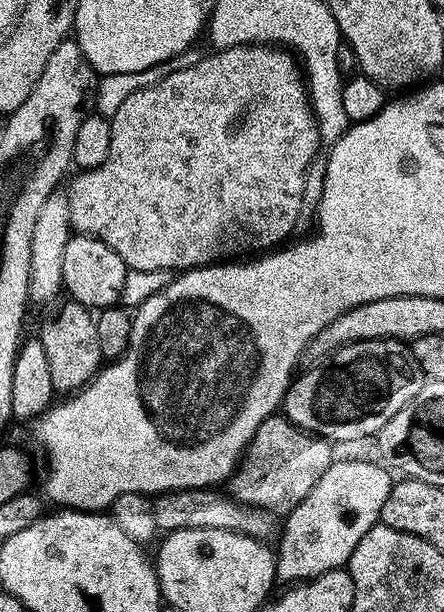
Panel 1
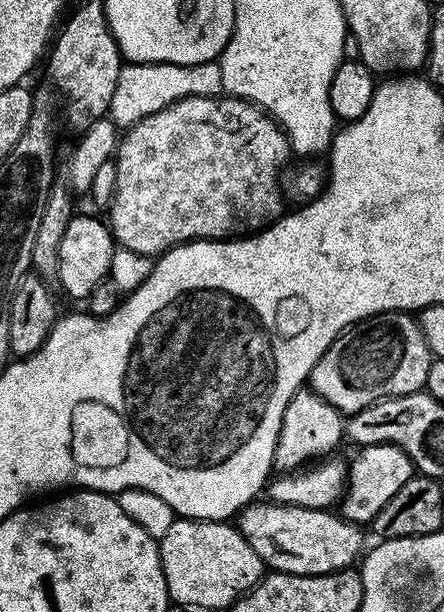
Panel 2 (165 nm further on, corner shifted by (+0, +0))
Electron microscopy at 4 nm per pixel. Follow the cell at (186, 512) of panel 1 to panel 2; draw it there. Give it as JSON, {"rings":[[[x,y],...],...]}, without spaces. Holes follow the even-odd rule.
{"rings":[[[258,500],[240,510],[236,527],[265,567],[290,576],[335,575],[349,569],[365,547],[363,529],[327,509]]]}

